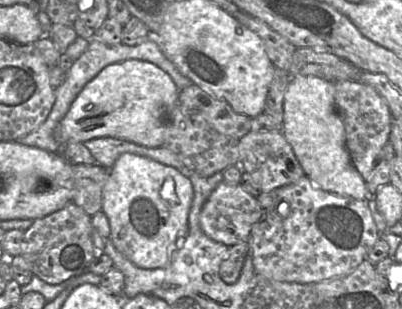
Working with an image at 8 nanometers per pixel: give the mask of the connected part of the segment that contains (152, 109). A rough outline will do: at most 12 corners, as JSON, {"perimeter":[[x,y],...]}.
{"perimeter":[[151,62],[110,64],[57,128],[65,145],[164,146],[179,91]]}

